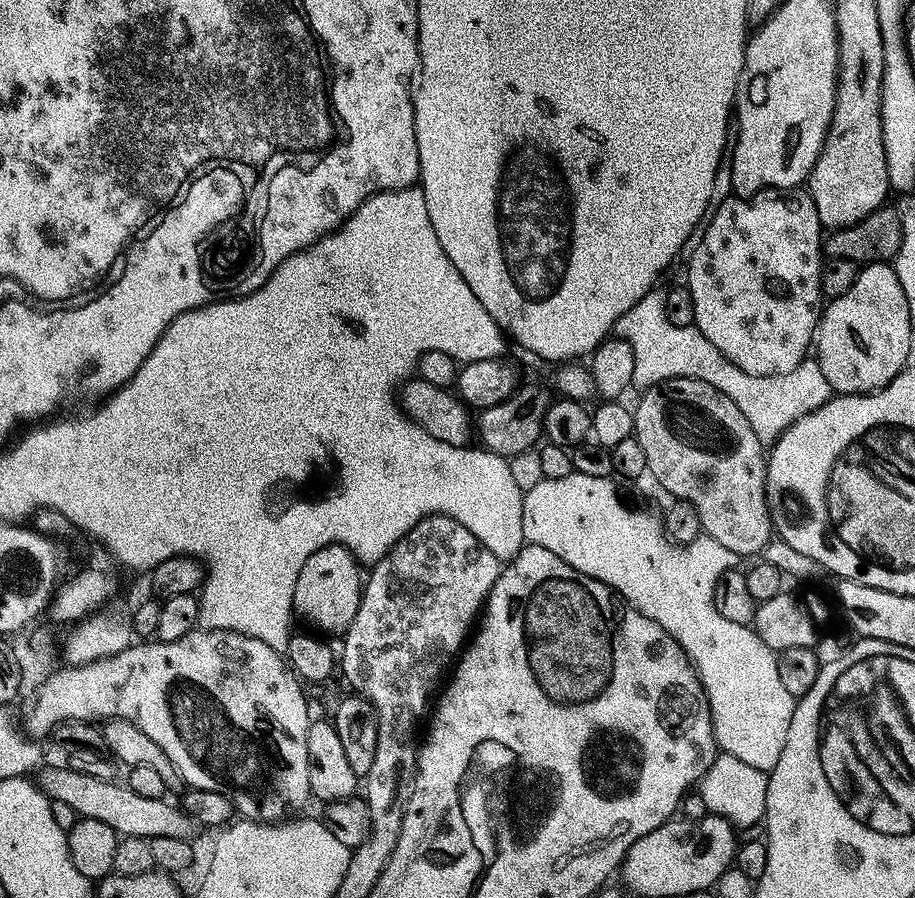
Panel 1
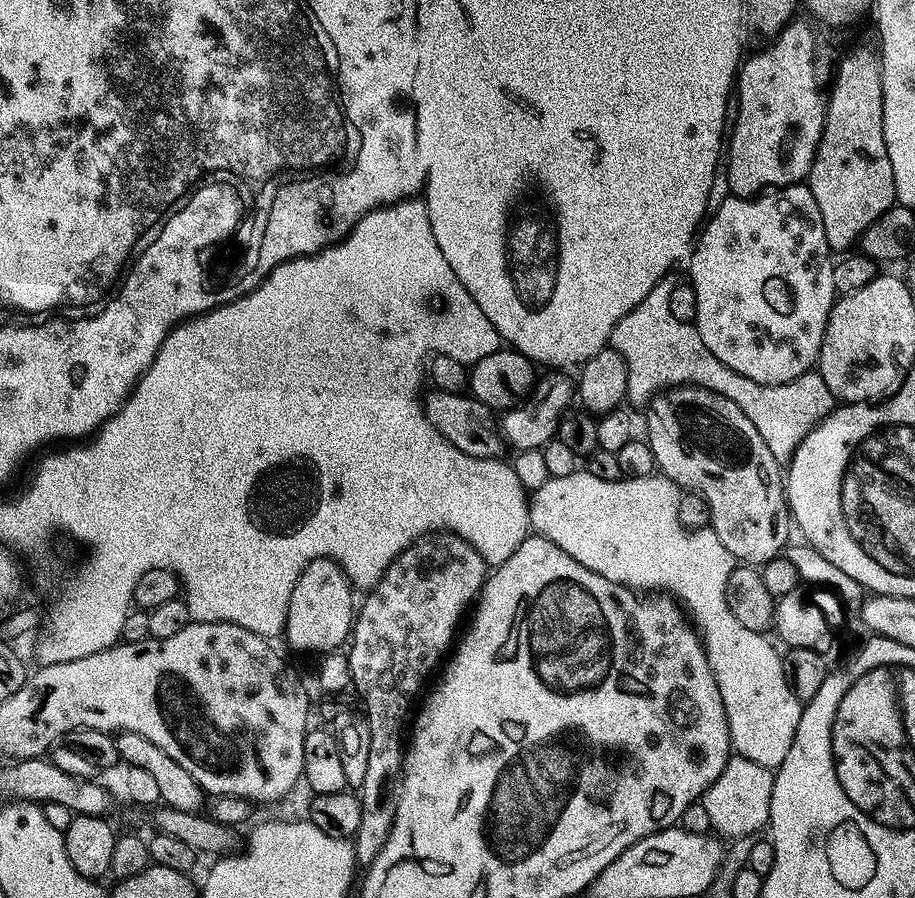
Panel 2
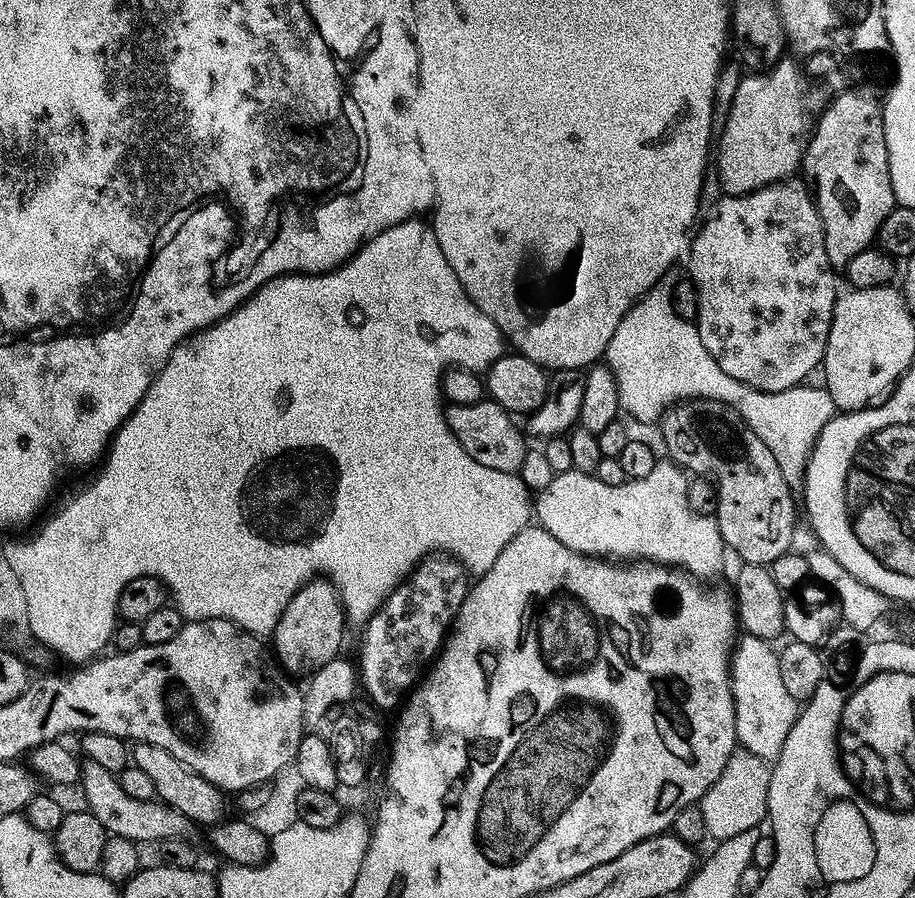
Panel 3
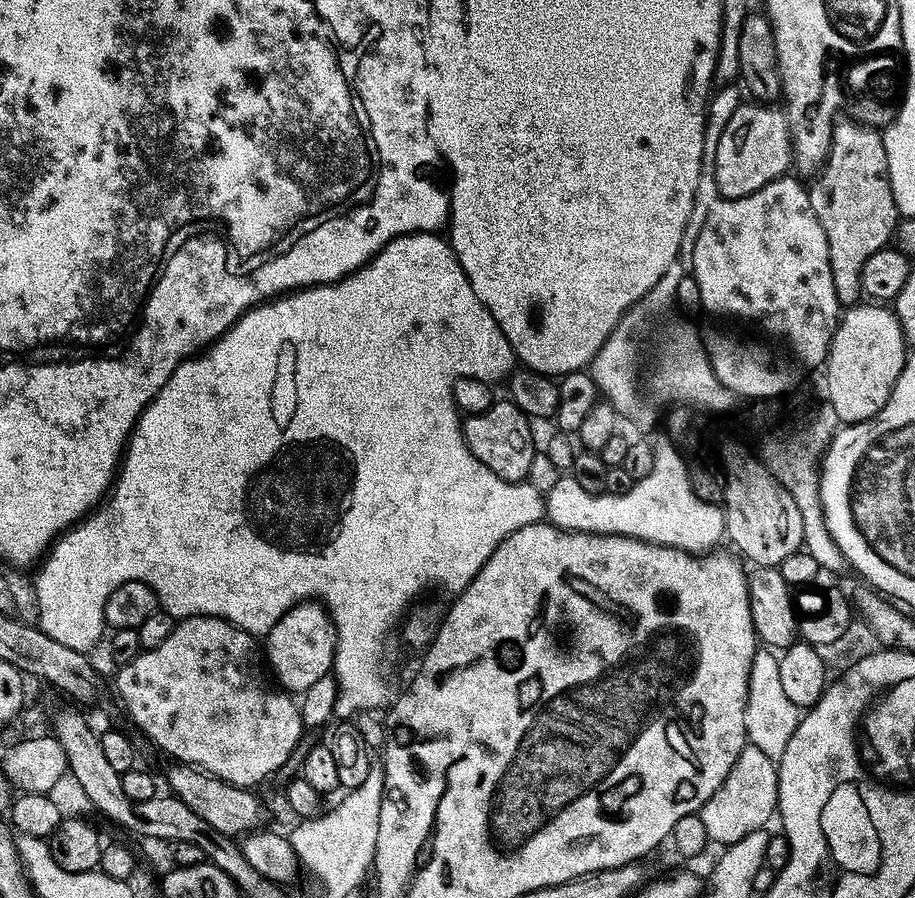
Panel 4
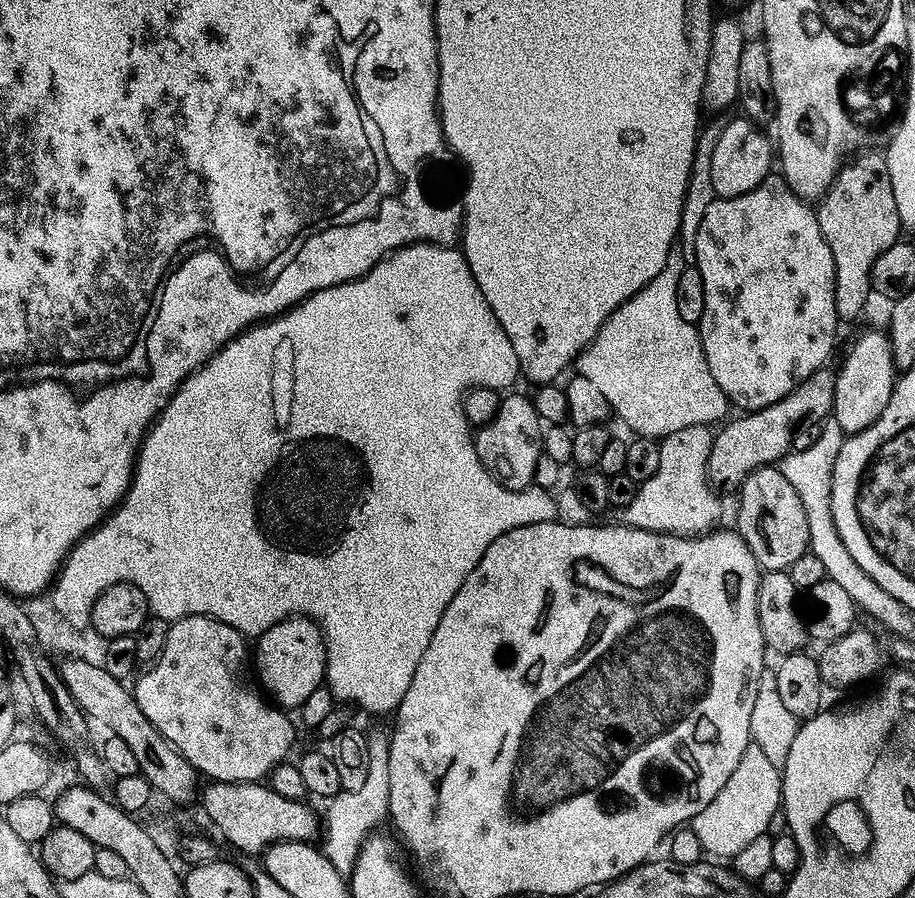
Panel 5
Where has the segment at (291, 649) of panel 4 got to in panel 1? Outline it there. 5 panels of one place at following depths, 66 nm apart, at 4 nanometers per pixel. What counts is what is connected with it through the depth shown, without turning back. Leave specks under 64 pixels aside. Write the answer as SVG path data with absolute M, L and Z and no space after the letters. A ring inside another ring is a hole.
M327 544L324 548L314 550L306 558L292 591L291 611L296 612L308 624L313 624L315 631L343 633L348 623L358 612L360 593L362 591L361 565L350 549L343 544Z

